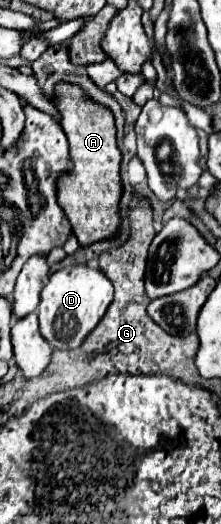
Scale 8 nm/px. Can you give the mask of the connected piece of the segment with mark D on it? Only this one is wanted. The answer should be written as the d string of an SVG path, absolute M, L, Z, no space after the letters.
M76 264L54 272L48 284L42 288L38 304L38 320L42 336L58 350L72 350L82 344L88 332L98 324L110 306L114 296L114 286L100 268L88 264Z

